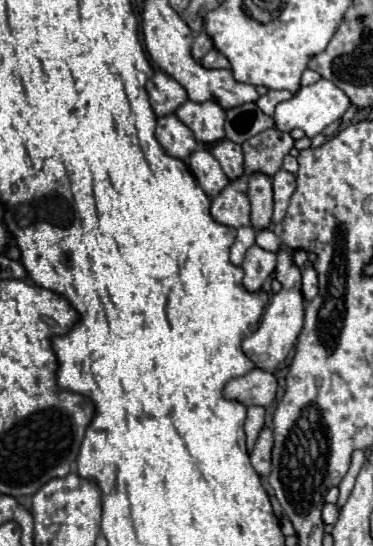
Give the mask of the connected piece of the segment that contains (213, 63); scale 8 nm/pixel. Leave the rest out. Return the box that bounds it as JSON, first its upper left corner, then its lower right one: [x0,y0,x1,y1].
[201,50,229,70]

